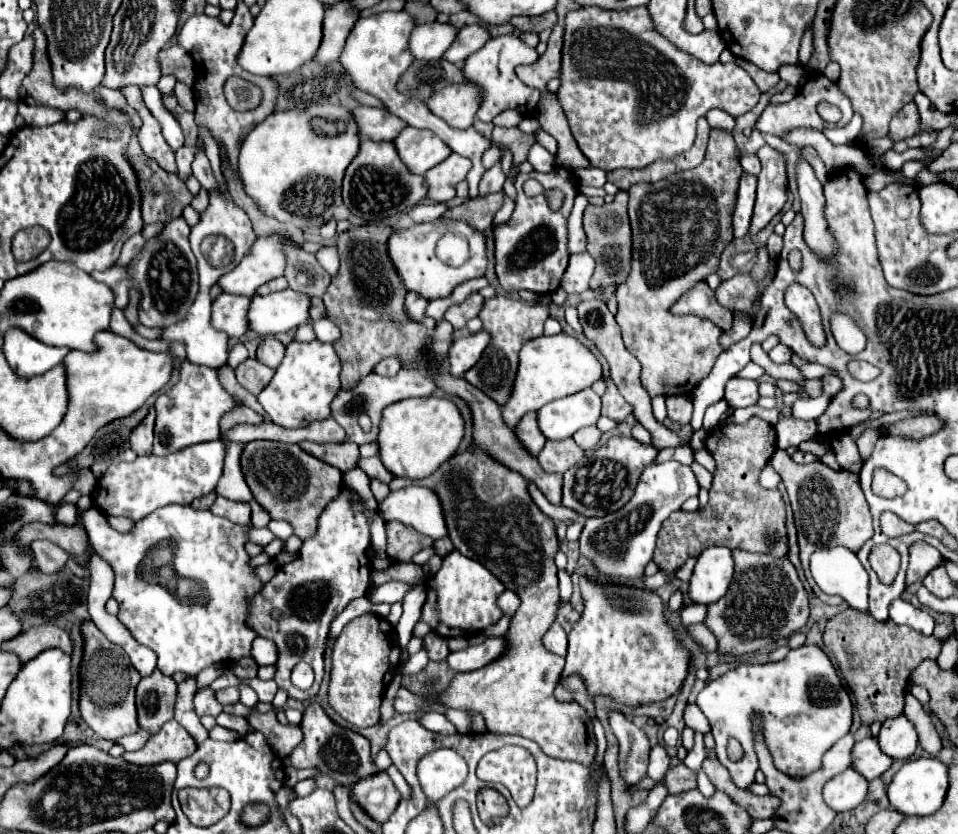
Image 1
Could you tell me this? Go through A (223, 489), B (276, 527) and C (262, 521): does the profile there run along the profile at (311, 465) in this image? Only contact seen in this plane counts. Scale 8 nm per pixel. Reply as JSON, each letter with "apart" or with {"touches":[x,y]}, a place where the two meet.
{"A":{"touches":[243,474]},"B":{"touches":[285,521]},"C":{"touches":[262,507]}}

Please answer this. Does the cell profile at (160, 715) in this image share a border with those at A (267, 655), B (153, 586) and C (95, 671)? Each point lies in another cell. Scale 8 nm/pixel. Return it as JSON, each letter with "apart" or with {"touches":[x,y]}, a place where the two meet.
{"A":"apart","B":{"touches":[163,673]},"C":{"touches":[135,704]}}

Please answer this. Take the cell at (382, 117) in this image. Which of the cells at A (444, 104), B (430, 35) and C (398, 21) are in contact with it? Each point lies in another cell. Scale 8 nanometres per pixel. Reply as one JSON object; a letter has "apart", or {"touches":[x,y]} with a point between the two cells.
{"A":"apart","B":"apart","C":{"touches":[396,115]}}

